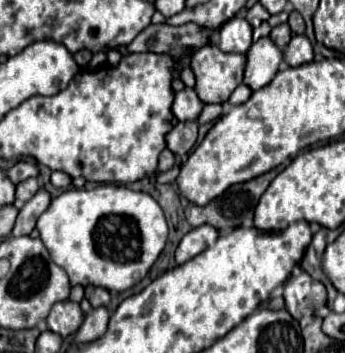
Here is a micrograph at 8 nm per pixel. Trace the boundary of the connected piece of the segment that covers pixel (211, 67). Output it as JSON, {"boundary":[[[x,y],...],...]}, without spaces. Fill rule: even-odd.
{"boundary":[[[215,44],[191,54],[191,70],[195,74],[195,92],[203,104],[223,104],[231,92],[243,82],[245,56],[225,54]]]}

